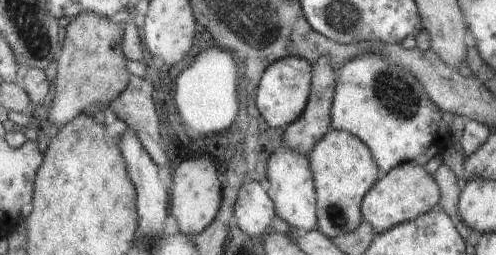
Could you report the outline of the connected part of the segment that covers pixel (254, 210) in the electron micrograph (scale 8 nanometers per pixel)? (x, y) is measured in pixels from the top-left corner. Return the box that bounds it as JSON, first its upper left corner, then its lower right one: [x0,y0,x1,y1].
[234,181,276,236]

